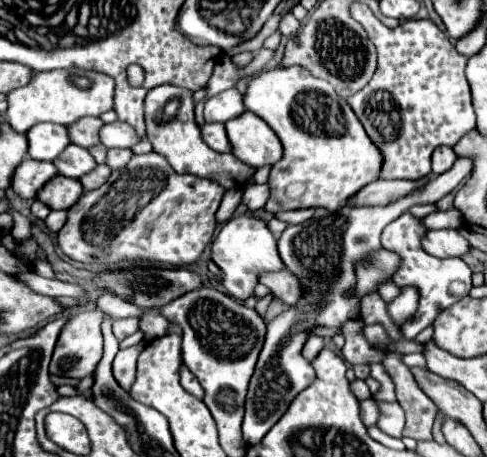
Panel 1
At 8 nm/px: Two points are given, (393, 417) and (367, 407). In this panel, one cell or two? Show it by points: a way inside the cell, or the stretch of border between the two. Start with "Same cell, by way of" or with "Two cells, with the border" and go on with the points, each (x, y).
Two cells, with the border (376, 426), (377, 421), (380, 417), (380, 409), (378, 406), (378, 402)

